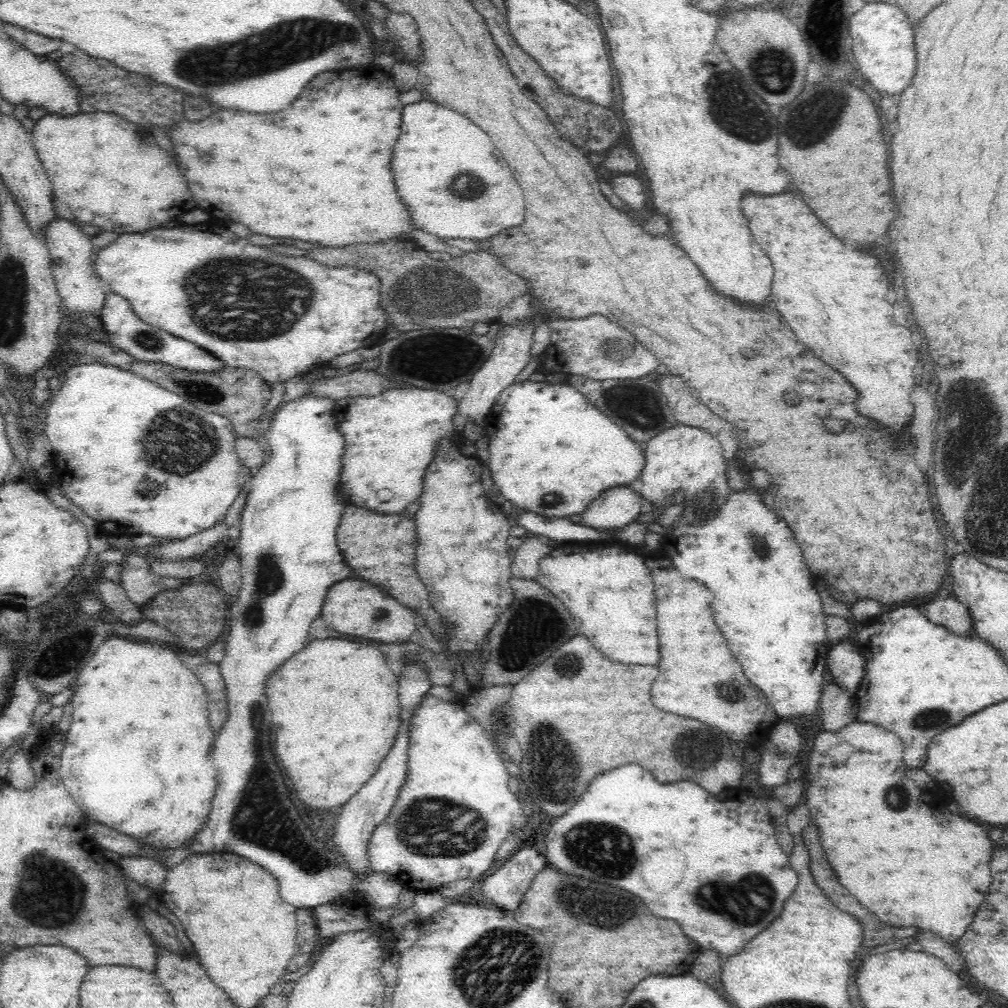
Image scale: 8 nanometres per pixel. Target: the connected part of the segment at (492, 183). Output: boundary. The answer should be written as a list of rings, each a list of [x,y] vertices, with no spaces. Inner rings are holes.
[[[423,98],[422,102],[408,104],[404,108],[402,136],[398,138],[398,144],[394,148],[392,168],[394,168],[394,178],[396,178],[394,182],[398,188],[398,196],[402,196],[402,202],[406,204],[408,212],[412,212],[414,228],[418,230],[440,238],[484,240],[524,222],[522,190],[518,182],[512,180],[514,176],[510,174],[510,168],[506,168],[504,160],[500,160],[500,152],[496,152],[486,132],[482,132],[462,114],[452,112],[444,106],[438,106]]]

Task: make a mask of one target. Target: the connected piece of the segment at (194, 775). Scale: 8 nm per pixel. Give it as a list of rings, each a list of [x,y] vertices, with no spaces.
[[[116,636],[108,638],[98,648],[94,658],[82,668],[82,672],[78,674],[76,681],[73,682],[73,694],[69,701],[74,706],[72,724],[70,724],[70,730],[68,730],[68,736],[66,736],[66,744],[62,748],[62,762],[60,762],[58,769],[60,786],[66,788],[66,792],[74,797],[76,804],[85,812],[88,818],[109,826],[122,834],[137,838],[139,842],[143,842],[143,844],[150,847],[153,846],[158,850],[183,846],[194,836],[194,832],[198,828],[202,828],[202,824],[206,822],[206,816],[211,810],[210,804],[216,792],[214,786],[218,784],[211,757],[212,744],[216,733],[211,729],[209,723],[207,694],[205,688],[199,683],[198,677],[191,673],[189,668],[185,667],[180,657],[172,649],[166,648],[164,644],[156,640],[144,643],[130,642],[130,640],[124,640],[124,638],[116,638]]]

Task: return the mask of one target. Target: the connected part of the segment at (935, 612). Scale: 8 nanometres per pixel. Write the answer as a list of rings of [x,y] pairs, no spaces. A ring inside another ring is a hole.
[[[937,597],[928,602],[924,605],[923,614],[930,619],[930,622],[942,624],[942,626],[952,630],[954,634],[960,636],[974,634],[970,628],[970,618],[965,605],[952,597]]]

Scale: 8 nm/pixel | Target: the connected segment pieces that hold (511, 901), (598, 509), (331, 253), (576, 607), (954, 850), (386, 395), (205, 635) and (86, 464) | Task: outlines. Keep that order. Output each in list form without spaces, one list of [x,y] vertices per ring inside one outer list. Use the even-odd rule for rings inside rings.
[[[524,846],[496,865],[477,886],[481,894],[491,898],[500,910],[512,913],[544,864],[545,855],[535,847]]]
[[[627,486],[605,490],[580,513],[580,524],[590,528],[625,527],[639,516],[641,498]]]
[[[398,238],[346,248],[316,248],[316,262],[334,268],[354,266],[358,270],[372,272],[372,275],[378,277],[378,308],[386,313],[388,326],[400,332],[416,330],[416,326],[471,330],[476,323],[489,325],[498,321],[500,311],[508,303],[530,292],[529,283],[524,278],[510,272],[496,257],[486,252],[468,252],[452,260],[434,260],[414,242]]]
[[[576,543],[559,544],[539,562],[534,579],[564,602],[578,634],[584,634],[604,656],[622,664],[658,666],[654,584],[640,556],[618,548],[582,550]]]
[[[858,720],[847,724],[844,728],[833,731],[822,731],[818,734],[816,742],[810,754],[808,754],[808,788],[804,792],[806,804],[810,808],[810,814],[816,822],[816,826],[820,828],[820,836],[822,836],[822,848],[830,860],[830,866],[834,868],[840,884],[852,892],[862,906],[866,906],[868,910],[872,910],[884,924],[888,926],[918,926],[922,930],[932,930],[938,936],[941,936],[946,942],[953,943],[962,938],[962,935],[970,926],[978,906],[984,902],[984,896],[990,888],[992,876],[990,876],[990,858],[994,854],[994,842],[988,838],[988,830],[982,824],[974,824],[962,816],[956,816],[952,812],[948,812],[946,808],[942,810],[938,806],[938,802],[934,804],[934,800],[926,794],[920,792],[920,788],[904,776],[908,766],[903,761],[902,741],[895,734],[884,727],[874,723],[860,722]]]
[[[390,388],[378,396],[335,401],[337,425],[348,440],[342,458],[341,493],[345,502],[374,512],[398,514],[422,494],[424,474],[442,439],[460,444],[462,433],[453,421],[459,401],[452,393],[422,388]]]
[[[190,581],[180,587],[155,594],[142,607],[142,613],[144,620],[151,620],[168,628],[177,637],[179,648],[194,654],[204,651],[209,643],[220,636],[227,618],[226,599],[218,584],[212,581]]]
[[[84,364],[84,366],[71,367],[66,372],[66,380],[52,395],[46,407],[45,434],[55,450],[52,461],[55,463],[54,474],[58,479],[58,487],[86,516],[90,516],[98,522],[99,530],[106,535],[122,534],[130,536],[146,533],[156,538],[182,539],[186,536],[192,536],[194,533],[202,532],[207,528],[212,528],[216,523],[223,521],[228,508],[232,506],[232,502],[238,498],[238,494],[246,487],[254,474],[254,471],[247,469],[238,458],[235,451],[237,437],[233,431],[232,423],[225,416],[196,408],[192,403],[174,394],[174,392],[160,388],[149,380],[142,380],[140,376],[136,376],[132,372],[126,372],[122,368],[104,366],[103,364]],[[142,446],[146,448],[146,452],[150,456],[150,460],[148,460],[150,466],[146,466],[146,462],[144,462]]]

